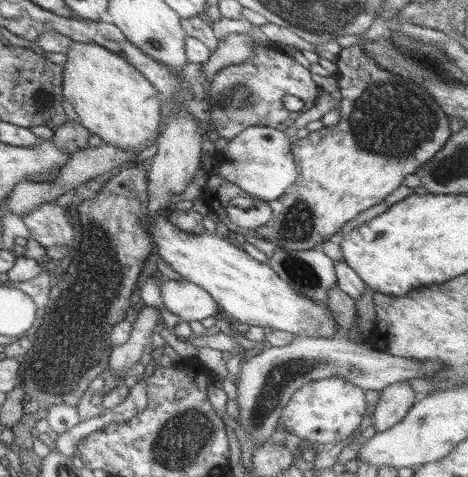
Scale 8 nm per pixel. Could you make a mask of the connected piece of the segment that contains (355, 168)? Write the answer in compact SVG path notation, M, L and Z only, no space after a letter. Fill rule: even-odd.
M354 43L341 50L336 64L341 76L336 78L342 100L339 102L340 121L332 127L312 132L308 137L292 143L298 178L280 198L272 201L268 224L258 228L258 236L274 242L284 250L312 250L337 235L346 222L358 214L381 204L384 199L403 186L408 174L426 164L452 137L448 117L436 101L416 83L392 75L372 63L361 45Z

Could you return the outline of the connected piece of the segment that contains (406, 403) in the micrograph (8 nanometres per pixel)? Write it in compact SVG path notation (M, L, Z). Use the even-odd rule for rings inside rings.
M406 381L391 384L383 388L380 394L375 404L373 427L378 432L384 432L406 416L417 396Z

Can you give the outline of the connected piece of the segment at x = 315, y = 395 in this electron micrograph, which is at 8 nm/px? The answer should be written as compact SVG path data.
M323 378L322 380L312 380L305 385L303 384L292 396L286 401L281 408L281 420L287 432L295 434L300 440L309 440L312 444L326 444L329 447L339 446L348 443L354 432L360 428L364 414L367 411L367 402L365 391L343 378Z

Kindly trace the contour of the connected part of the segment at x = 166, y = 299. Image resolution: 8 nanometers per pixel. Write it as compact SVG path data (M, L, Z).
M166 279L160 290L166 310L176 314L180 321L200 322L204 318L221 315L217 302L206 290L184 279Z

